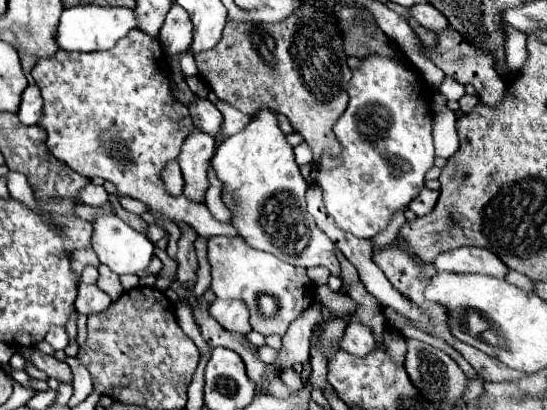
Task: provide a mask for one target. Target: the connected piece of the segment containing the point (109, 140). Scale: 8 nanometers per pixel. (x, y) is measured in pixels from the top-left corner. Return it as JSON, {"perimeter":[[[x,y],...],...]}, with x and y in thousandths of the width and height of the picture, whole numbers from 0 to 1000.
{"perimeter":[[[239,76],[225,90],[207,120],[199,124],[174,124],[174,129],[141,129],[141,124],[104,124],[93,144],[71,144],[64,168],[57,173],[64,202],[75,217],[75,237],[82,246],[79,290],[71,305],[86,320],[86,359],[108,393],[119,393],[133,417],[144,427],[170,437],[188,432],[192,441],[210,446],[218,471],[243,480],[269,500],[269,515],[287,520],[283,549],[302,559],[305,578],[305,539],[338,539],[367,578],[386,573],[433,573],[419,544],[397,539],[386,515],[367,500],[342,490],[342,480],[313,480],[294,441],[294,417],[316,388],[324,388],[335,344],[349,329],[353,295],[346,266],[327,251],[313,227],[309,173],[302,159],[302,129],[287,95],[258,80]]]}

